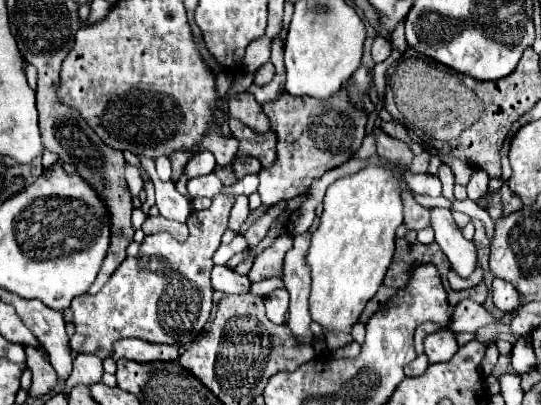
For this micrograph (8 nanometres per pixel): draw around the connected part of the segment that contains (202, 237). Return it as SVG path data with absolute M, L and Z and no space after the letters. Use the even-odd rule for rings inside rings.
M220 194L214 196L208 210L192 212L188 218L190 238L186 242L174 240L168 232L146 236L138 256L126 258L96 296L84 294L74 298L70 306L76 326L76 334L70 338L72 350L96 354L104 360L112 356L112 342L122 338L140 338L154 344L178 342L178 346L190 336L196 340L206 330L210 318L214 292L210 284L212 254L226 232L234 202L236 196ZM204 290L208 290L208 302L204 302Z

